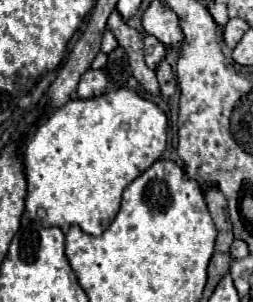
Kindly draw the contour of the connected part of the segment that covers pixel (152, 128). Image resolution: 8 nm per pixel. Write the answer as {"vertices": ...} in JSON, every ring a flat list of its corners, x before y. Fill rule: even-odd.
{"vertices":[[118,88,114,92,104,92,100,96,94,96,94,98,88,98,88,100,68,100,62,108,56,108,34,132,32,136,26,140,26,150,24,150,24,174,26,174,26,180,28,180,28,196,26,196,26,212,32,220,38,220,42,226,80,226,86,234,102,234,110,224,112,224,112,218,116,218,118,210,120,210,120,202,122,202,122,192,124,188,136,178,140,176,146,168,150,168,156,160,160,160,162,152,166,150,166,144,168,144,168,116,166,112,150,98,144,98,140,96,136,90,130,90,130,88],[38,208,44,208,46,215,44,219,39,219]]}

